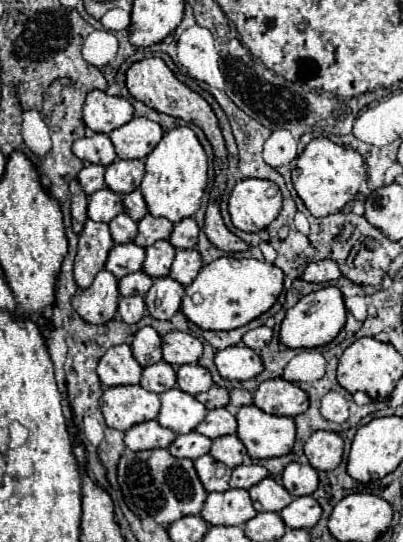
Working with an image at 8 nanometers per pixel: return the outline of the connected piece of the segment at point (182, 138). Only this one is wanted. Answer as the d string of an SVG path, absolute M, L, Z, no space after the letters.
M176 127L166 133L146 157L146 173L140 185L150 215L166 217L172 223L192 217L198 211L206 189L206 169L206 153L190 127Z

